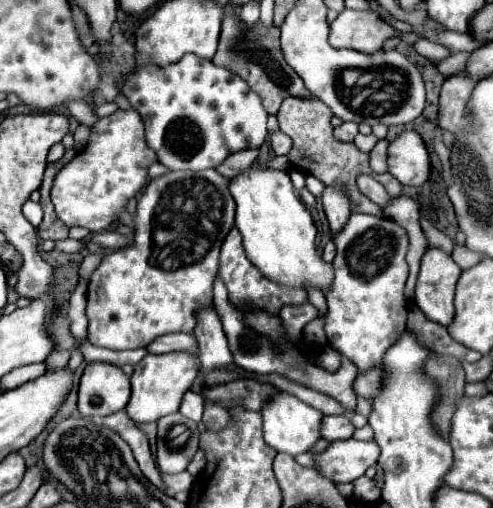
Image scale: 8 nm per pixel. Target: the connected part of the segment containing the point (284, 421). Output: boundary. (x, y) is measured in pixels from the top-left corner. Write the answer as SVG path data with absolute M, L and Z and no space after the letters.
M286 391L274 393L266 401L266 405L262 405L260 413L262 413L262 421L264 421L264 425L262 425L264 441L270 447L274 447L278 453L288 453L288 455L296 457L300 453L306 453L318 441L318 425L320 425L322 413Z

